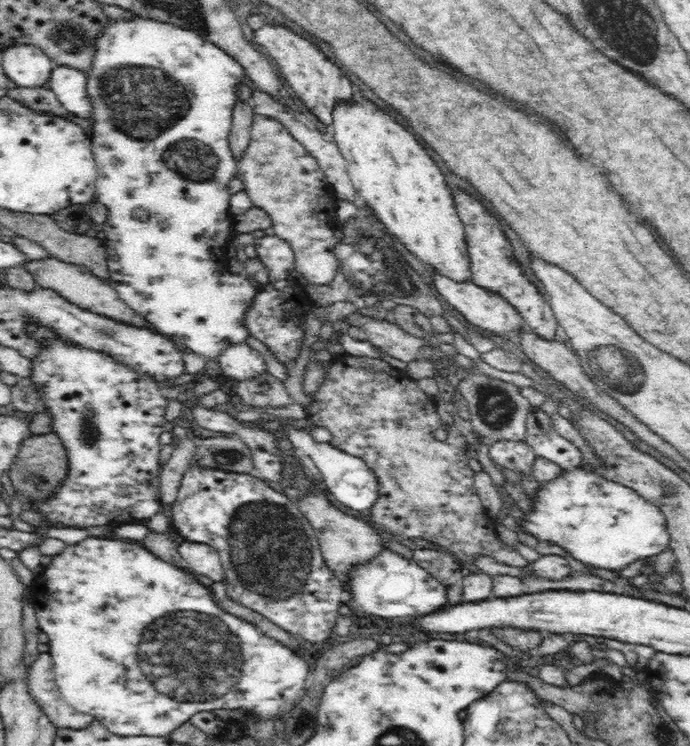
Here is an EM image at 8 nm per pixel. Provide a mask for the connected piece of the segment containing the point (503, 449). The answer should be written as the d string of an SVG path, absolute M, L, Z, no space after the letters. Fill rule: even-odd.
M496 440L490 442L490 448L486 450L488 458L492 462L502 464L504 468L510 468L518 476L532 476L532 464L534 464L534 450L522 442L522 440Z

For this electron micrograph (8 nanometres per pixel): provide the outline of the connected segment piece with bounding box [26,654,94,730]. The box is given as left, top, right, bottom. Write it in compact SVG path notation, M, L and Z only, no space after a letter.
M38 654L38 658L28 668L28 694L36 700L36 704L44 710L44 714L52 720L58 730L82 730L92 724L92 716L86 716L74 710L58 692L54 662L50 654Z

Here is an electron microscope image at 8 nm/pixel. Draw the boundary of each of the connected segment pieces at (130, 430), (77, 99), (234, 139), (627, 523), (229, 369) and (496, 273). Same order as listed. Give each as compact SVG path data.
M30 318L26 322L26 336L36 340L40 344L40 350L36 352L36 356L30 360L30 376L28 380L32 380L32 384L36 386L36 392L40 396L40 410L48 414L50 418L50 430L56 438L60 438L60 442L64 442L64 450L68 454L68 480L64 480L64 484L60 484L60 492L56 492L56 496L48 496L48 500L36 500L34 504L34 512L38 512L42 516L42 532L36 530L34 534L44 536L44 530L48 528L66 528L66 526L74 526L74 528L86 528L86 526L102 526L102 524L114 524L114 526L122 526L122 524L144 524L146 520L150 520L152 516L156 516L158 512L162 512L162 502L160 502L160 478L162 478L162 466L160 466L160 452L162 452L162 442L160 436L164 434L164 426L166 426L166 408L168 408L168 398L162 394L160 386L156 384L156 380L150 374L144 372L136 372L134 368L106 356L104 352L92 350L92 348L84 348L78 346L70 340L62 340L60 334L54 328L48 328L44 324L40 324L36 318Z
M64 64L52 70L52 78L48 80L48 88L58 96L66 112L72 116L88 120L92 116L92 102L86 92L86 72L78 68L68 68Z
M250 102L246 104L236 104L234 112L232 112L232 130L230 130L230 150L232 156L236 158L236 162L242 158L242 154L246 152L246 148L250 146L252 140L252 122L254 122L254 108L250 106Z
M584 468L564 470L564 476L540 484L530 504L532 508L524 512L520 528L542 544L560 546L588 568L618 572L636 560L670 550L670 532L664 512L636 490L606 480L598 472Z
M240 342L226 348L220 356L216 356L216 360L220 362L224 374L238 382L246 378L258 378L266 372L264 358L248 342Z
M456 192L456 208L458 208L458 214L466 228L466 246L470 252L470 270L472 270L474 284L508 300L508 304L512 304L520 312L522 320L526 320L526 328L532 330L532 334L536 334L544 340L554 340L556 328L558 328L554 310L548 304L548 300L542 298L536 292L536 288L526 280L526 274L522 274L520 266L512 264L510 244L504 238L500 224L482 208L480 202L476 202L474 198L470 198L462 192Z

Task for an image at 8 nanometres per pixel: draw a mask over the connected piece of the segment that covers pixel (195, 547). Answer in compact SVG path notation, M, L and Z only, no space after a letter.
M186 542L180 546L180 556L182 560L198 574L214 580L214 582L222 582L224 578L224 570L220 564L220 556L218 552L202 542Z

